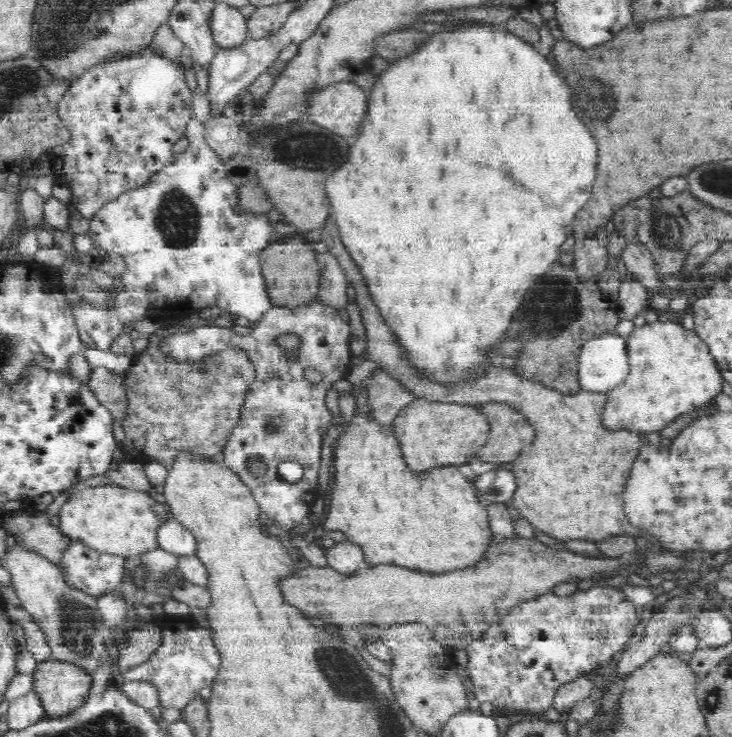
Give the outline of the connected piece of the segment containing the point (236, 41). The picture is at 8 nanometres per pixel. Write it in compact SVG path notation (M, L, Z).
M223 3L211 12L211 35L218 48L232 49L245 44L249 39L245 14Z

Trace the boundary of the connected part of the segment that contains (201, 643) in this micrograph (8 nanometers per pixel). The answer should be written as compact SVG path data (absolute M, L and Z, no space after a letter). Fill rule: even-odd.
M179 620L166 626L160 648L146 661L122 670L124 680L151 680L157 684L161 706L183 709L187 702L206 686L211 686L222 664L210 627L203 621L195 624Z

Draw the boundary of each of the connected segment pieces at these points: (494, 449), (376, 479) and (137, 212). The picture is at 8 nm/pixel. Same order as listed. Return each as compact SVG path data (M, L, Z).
M478 402L478 412L488 421L489 438L479 458L498 465L518 458L518 452L534 440L534 428L527 417L507 402Z
M361 385L360 393L353 397L353 402L356 404L356 409L353 418L346 425L347 427L337 439L336 460L336 478L334 478L334 488L332 488L332 498L330 500L330 512L323 516L324 526L328 532L340 531L346 535L346 540L362 546L365 561L372 564L370 567L375 567L380 564L396 564L396 566L406 566L412 570L420 570L420 572L434 572L434 574L442 574L442 572L450 572L450 570L460 570L464 566L474 566L480 560L486 558L486 552L490 548L490 544L496 541L494 534L489 528L489 521L485 509L485 504L481 502L479 494L474 484L470 484L462 472L454 466L448 468L438 468L434 472L428 472L428 476L414 476L414 494L412 494L412 474L408 472L402 456L400 456L400 448L398 448L398 441L394 440L390 433L382 433L380 426L368 418L368 401L367 390Z
M196 118L190 120L185 132L189 142L185 152L176 154L170 164L154 172L142 186L126 190L96 210L90 218L88 233L93 244L120 254L126 268L114 288L116 296L111 295L107 307L92 306L86 299L72 303L72 317L87 348L110 351L126 324L144 318L154 320L158 318L158 312L218 306L224 316L244 316L255 322L273 307L264 286L259 260L262 250L278 240L276 223L270 221L266 212L252 212L239 207L239 186L228 178L225 162L206 142L203 134L204 124Z

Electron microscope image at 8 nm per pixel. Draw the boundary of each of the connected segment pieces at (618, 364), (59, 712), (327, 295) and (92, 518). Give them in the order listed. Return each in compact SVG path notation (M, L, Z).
M601 334L588 340L580 350L577 366L581 389L607 393L628 374L626 338L619 334Z
M47 659L36 666L33 690L44 708L45 716L68 716L88 698L91 676L72 663Z
M328 251L326 254L317 254L316 261L320 272L320 290L319 302L334 307L344 307L347 301L346 297L346 277L344 278L344 269L340 266L338 259Z
M117 485L96 486L73 495L63 504L60 531L97 551L139 557L159 548L158 528L168 522L170 508L144 492L134 492Z

